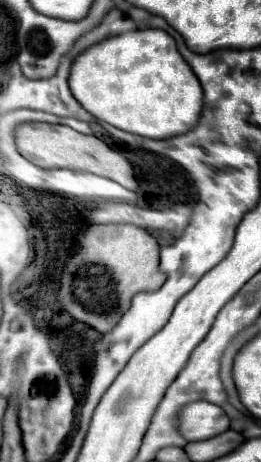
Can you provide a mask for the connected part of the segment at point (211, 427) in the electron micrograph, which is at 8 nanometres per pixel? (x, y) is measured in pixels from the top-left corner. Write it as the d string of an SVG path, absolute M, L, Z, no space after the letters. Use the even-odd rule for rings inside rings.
M208 401L188 403L180 411L180 435L186 441L204 441L230 429L230 419L222 407Z

